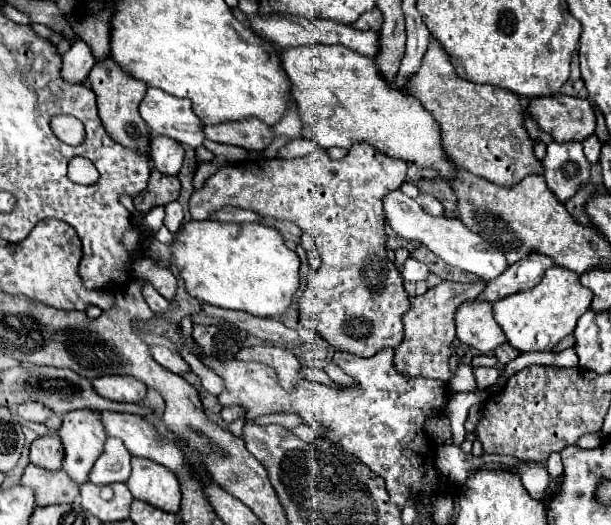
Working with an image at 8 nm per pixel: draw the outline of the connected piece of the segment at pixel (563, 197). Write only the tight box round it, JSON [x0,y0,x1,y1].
[542,142,590,204]

